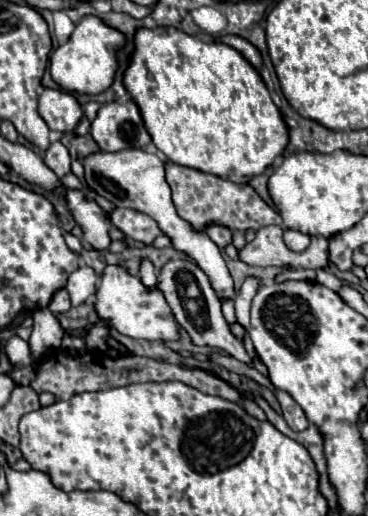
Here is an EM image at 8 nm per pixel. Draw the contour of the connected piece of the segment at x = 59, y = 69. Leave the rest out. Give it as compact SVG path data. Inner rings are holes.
M83 16L83 20L75 26L69 42L59 46L51 54L51 66L49 66L51 76L61 88L69 92L101 94L113 84L115 72L117 72L115 54L119 48L125 48L125 46L127 46L125 34L107 26L99 16Z

